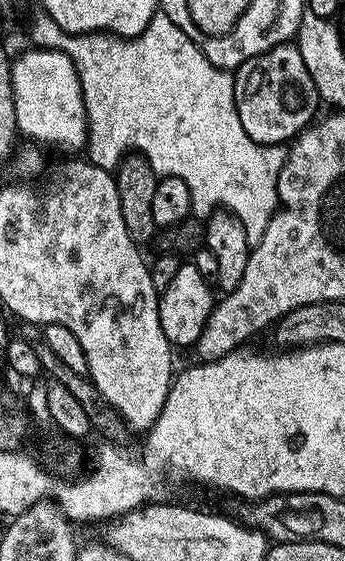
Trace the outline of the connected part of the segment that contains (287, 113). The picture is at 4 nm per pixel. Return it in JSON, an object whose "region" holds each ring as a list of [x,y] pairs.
{"region":[[[282,44],[262,55],[246,59],[246,63],[235,70],[234,76],[236,82],[232,91],[236,94],[236,110],[242,123],[242,131],[246,131],[246,135],[250,135],[250,139],[254,139],[254,143],[259,145],[283,146],[291,142],[312,124],[317,116],[316,108],[321,108],[320,92],[314,87],[314,79],[310,79],[310,71],[306,71],[306,63],[295,44]]]}

